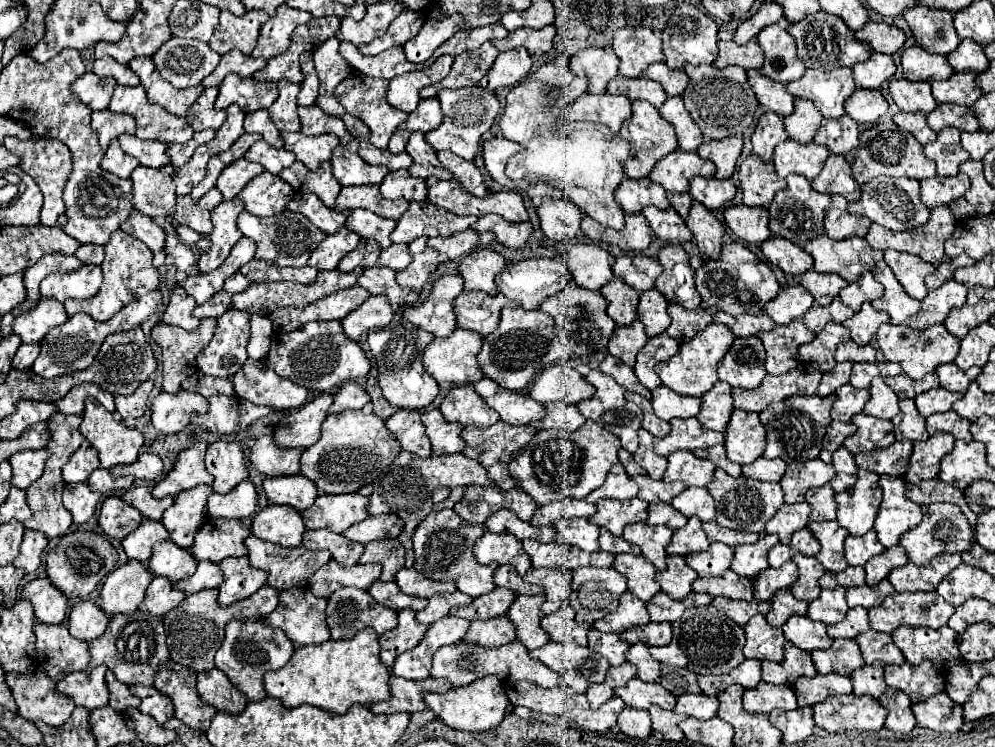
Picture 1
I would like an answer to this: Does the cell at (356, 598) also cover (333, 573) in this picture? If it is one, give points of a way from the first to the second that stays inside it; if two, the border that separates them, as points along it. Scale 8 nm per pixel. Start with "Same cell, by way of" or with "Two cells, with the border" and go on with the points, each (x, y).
Two cells, with the border (327, 598), (330, 595), (332, 595), (334, 591), (337, 591), (342, 587), (357, 587), (358, 589), (363, 589), (364, 591), (368, 590)

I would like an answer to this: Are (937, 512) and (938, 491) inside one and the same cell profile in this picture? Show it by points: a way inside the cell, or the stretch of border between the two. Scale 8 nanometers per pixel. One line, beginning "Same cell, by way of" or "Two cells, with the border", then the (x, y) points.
Two cells, with the border (923, 506), (939, 502), (957, 505), (962, 510), (962, 513), (966, 515), (969, 528), (974, 535)

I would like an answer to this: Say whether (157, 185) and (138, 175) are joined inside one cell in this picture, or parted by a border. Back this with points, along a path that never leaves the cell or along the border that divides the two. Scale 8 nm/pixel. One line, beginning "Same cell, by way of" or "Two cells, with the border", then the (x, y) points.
Same cell, by way of (147, 181)

